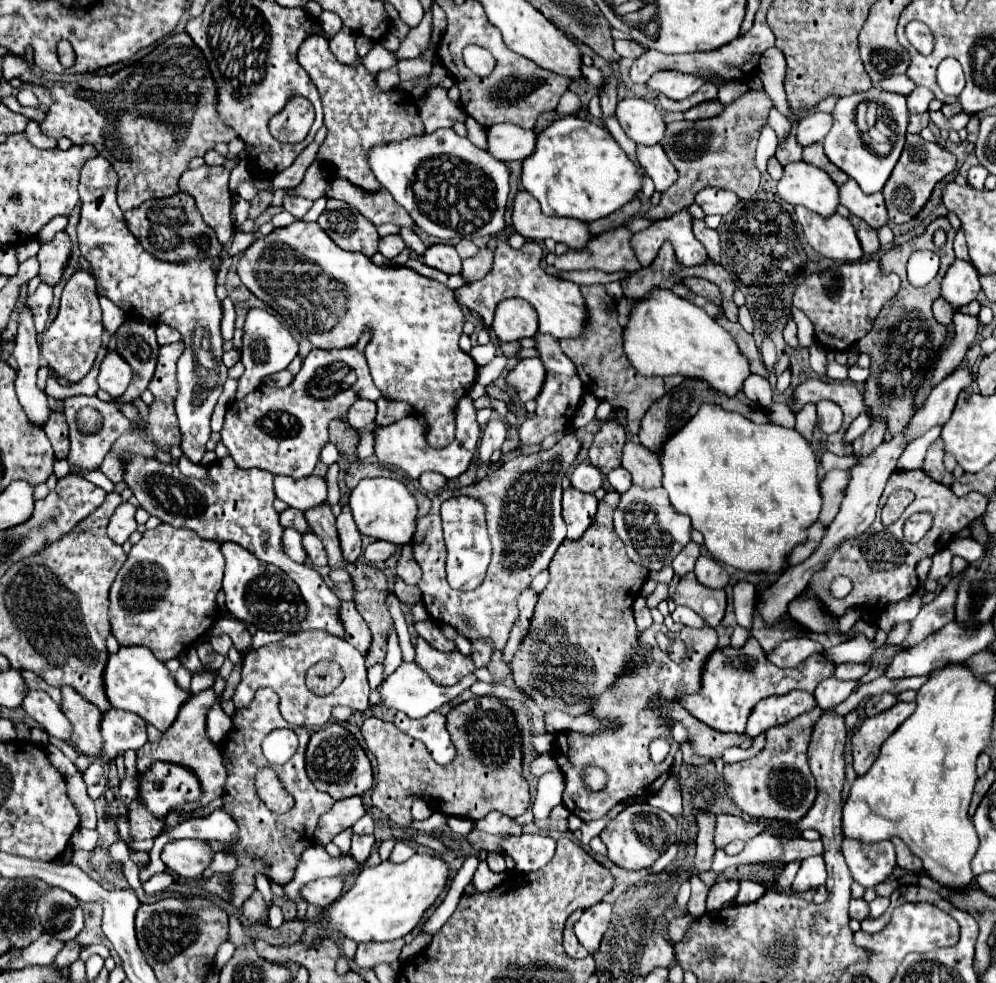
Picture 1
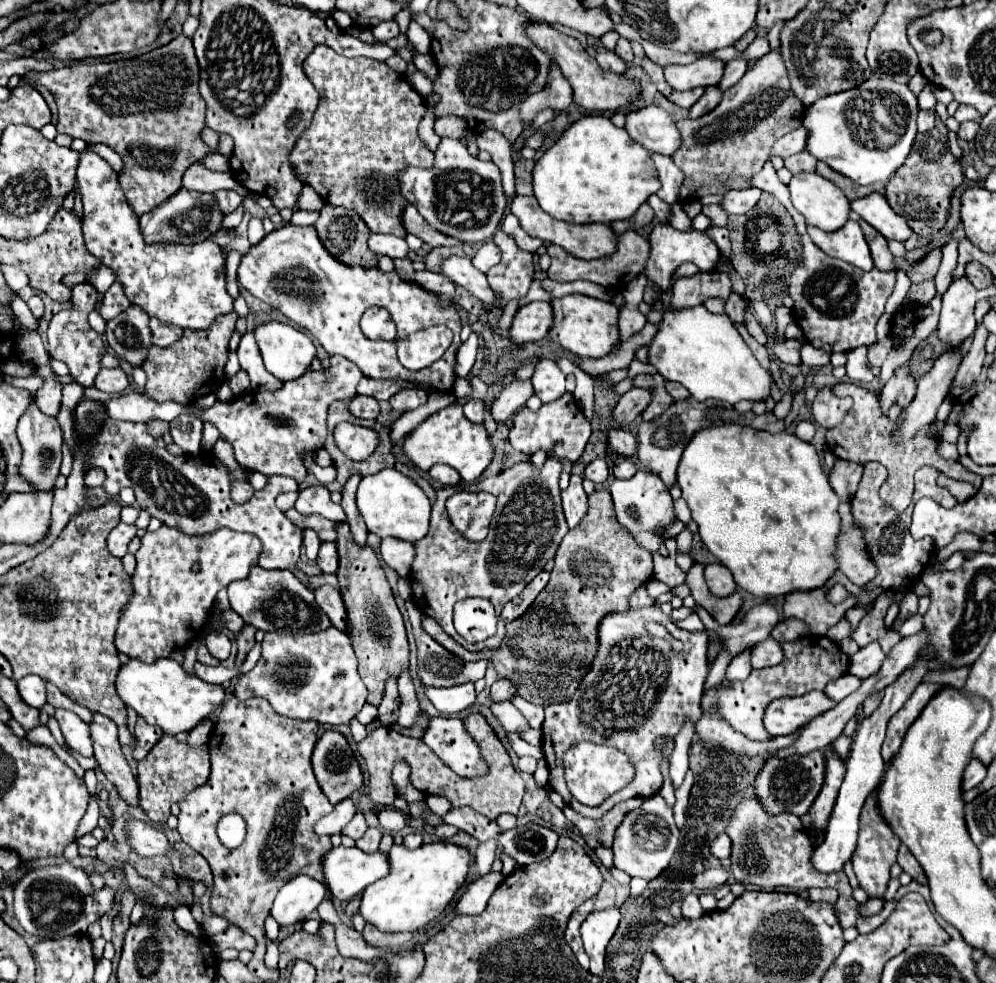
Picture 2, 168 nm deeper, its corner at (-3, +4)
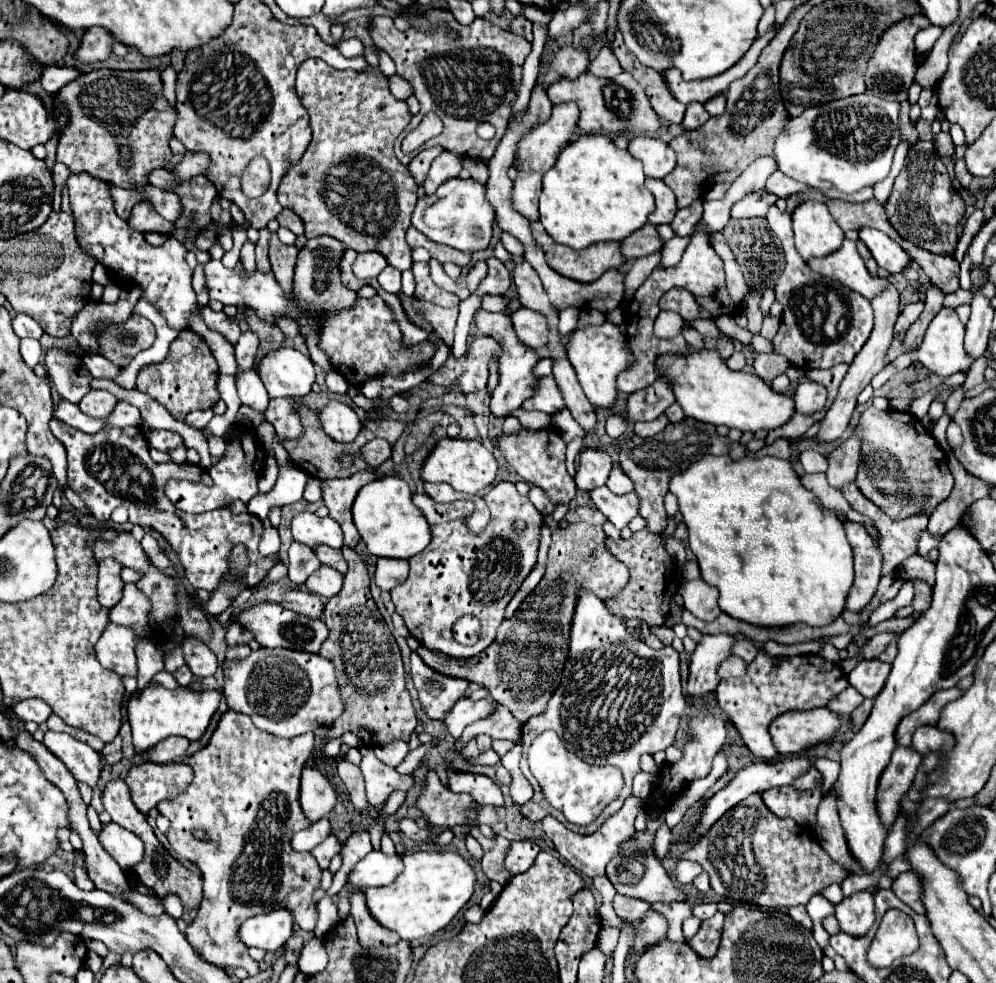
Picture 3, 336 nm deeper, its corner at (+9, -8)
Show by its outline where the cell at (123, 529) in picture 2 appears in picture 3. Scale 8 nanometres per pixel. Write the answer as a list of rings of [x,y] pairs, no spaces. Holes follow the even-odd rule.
[[[104,559],[100,561],[100,573],[98,573],[98,601],[104,607],[114,607],[122,599],[124,581],[120,579],[122,565],[116,559]]]

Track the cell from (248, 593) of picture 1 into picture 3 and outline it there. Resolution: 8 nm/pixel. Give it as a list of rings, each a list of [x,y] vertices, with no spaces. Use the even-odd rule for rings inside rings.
[[[262,603],[252,609],[246,609],[242,615],[236,619],[242,627],[250,629],[254,633],[254,639],[262,647],[286,647],[286,649],[296,649],[296,651],[308,651],[308,653],[318,653],[320,645],[328,637],[328,627],[324,625],[322,619],[308,619],[304,615],[298,615],[294,611],[288,611],[280,607],[278,603]]]

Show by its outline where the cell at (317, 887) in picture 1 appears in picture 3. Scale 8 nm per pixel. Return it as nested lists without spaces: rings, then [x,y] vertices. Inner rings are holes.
[[[274,909],[266,915],[250,917],[242,923],[238,935],[246,947],[258,947],[264,951],[280,949],[292,935],[292,915],[286,909]]]

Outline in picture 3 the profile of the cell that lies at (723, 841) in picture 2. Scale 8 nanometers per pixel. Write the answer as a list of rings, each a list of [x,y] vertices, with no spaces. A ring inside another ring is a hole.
[[[678,861],[676,871],[674,871],[676,881],[678,883],[684,883],[684,885],[686,883],[692,883],[694,877],[700,875],[700,873],[702,873],[702,867],[698,863],[692,863],[692,861]]]

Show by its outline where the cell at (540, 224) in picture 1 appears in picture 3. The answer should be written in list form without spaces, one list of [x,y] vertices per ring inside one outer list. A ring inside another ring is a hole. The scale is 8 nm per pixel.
[[[540,221],[530,223],[530,227],[532,227],[532,237],[544,249],[544,253],[554,255],[546,257],[548,265],[556,269],[556,273],[568,279],[580,283],[592,283],[600,279],[602,273],[610,269],[620,269],[626,263],[618,243],[596,243],[588,249],[572,251],[572,247],[560,247],[558,243],[552,243],[552,237],[544,231]]]

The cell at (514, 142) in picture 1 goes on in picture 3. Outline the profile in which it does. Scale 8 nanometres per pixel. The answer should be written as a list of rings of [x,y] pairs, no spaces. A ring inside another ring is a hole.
[[[576,103],[554,105],[550,119],[546,123],[538,123],[538,127],[532,127],[532,131],[528,131],[528,135],[524,135],[524,141],[518,143],[516,159],[514,159],[514,167],[516,167],[518,175],[514,179],[512,205],[514,205],[514,211],[518,211],[528,221],[536,221],[540,217],[538,215],[538,197],[542,191],[542,177],[556,163],[558,153],[572,141],[576,125],[578,125],[578,105]]]

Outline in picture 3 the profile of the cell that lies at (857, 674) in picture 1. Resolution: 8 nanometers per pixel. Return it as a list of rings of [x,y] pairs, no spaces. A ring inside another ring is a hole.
[[[868,659],[858,663],[858,667],[848,675],[848,683],[854,689],[858,689],[864,697],[874,699],[882,691],[888,675],[890,675],[888,663],[882,663],[878,659]]]

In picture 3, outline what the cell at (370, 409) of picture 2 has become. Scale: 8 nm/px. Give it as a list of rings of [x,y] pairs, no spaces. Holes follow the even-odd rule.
[[[332,399],[328,405],[324,405],[318,411],[318,419],[320,419],[322,431],[328,437],[332,437],[332,441],[338,441],[338,443],[354,441],[362,429],[362,423],[354,413],[354,409],[348,403],[336,401],[336,399]]]

